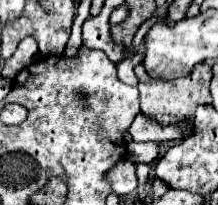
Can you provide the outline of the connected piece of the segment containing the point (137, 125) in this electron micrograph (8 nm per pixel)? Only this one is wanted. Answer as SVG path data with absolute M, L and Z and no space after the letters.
M139 113L129 127L129 133L133 141L155 141L155 143L177 141L177 139L185 139L191 133L191 123L193 123L193 117L187 123L177 127L159 127L151 121L145 121L145 117Z

